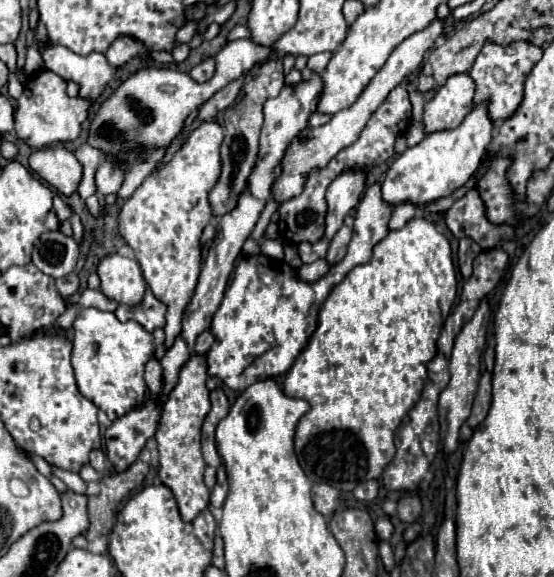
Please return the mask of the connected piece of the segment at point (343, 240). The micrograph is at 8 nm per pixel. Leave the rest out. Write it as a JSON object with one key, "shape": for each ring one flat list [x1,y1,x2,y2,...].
{"shape":[[348,215,348,217,344,219,344,225,338,229,338,233,334,235,334,239,330,241,330,245,328,245,328,253,326,253,326,261,328,261,328,265,334,265,334,263,338,263,338,261,344,259,344,255,346,255,346,247,348,247,350,237,352,237,352,223,354,223,354,219]]}

